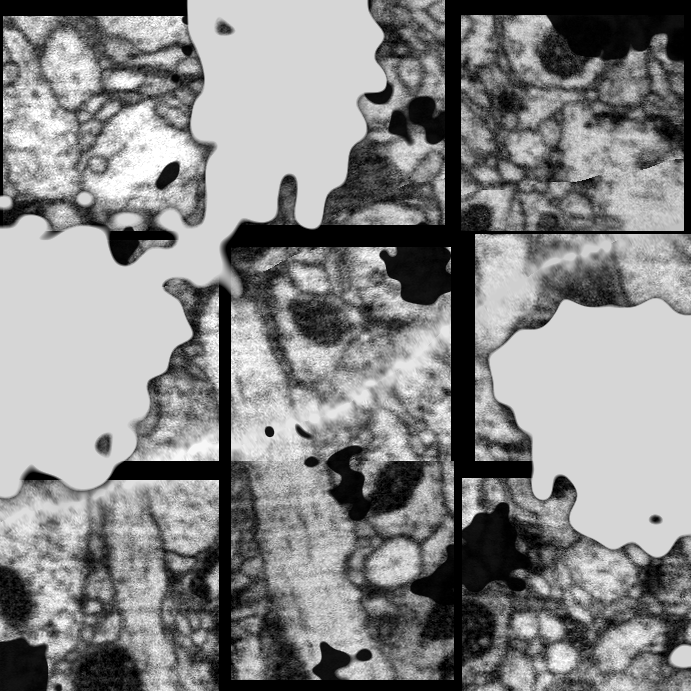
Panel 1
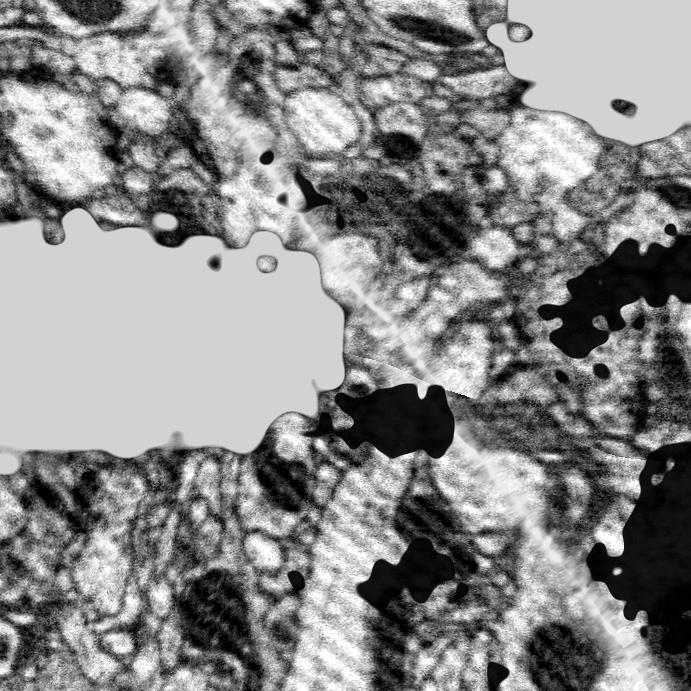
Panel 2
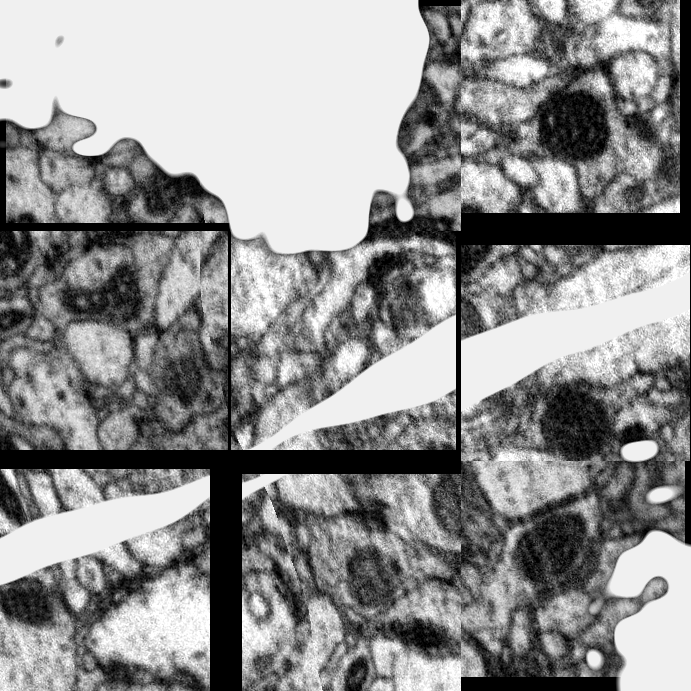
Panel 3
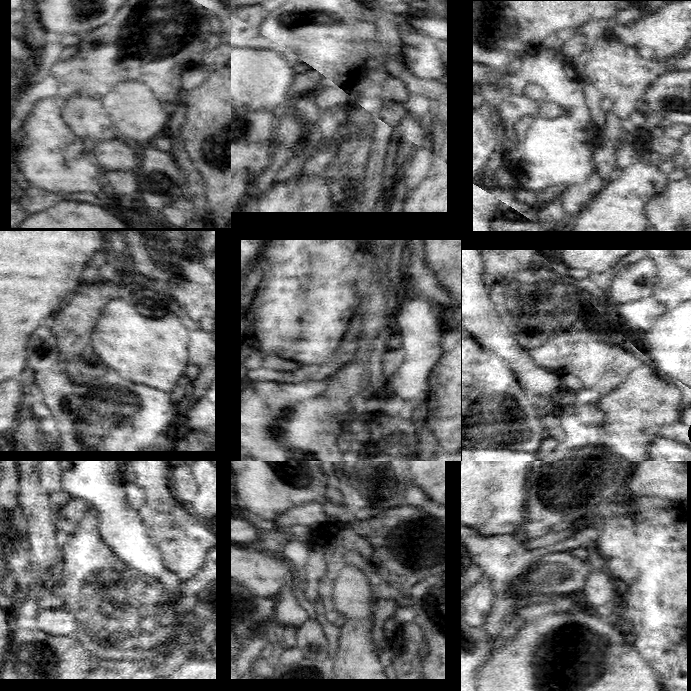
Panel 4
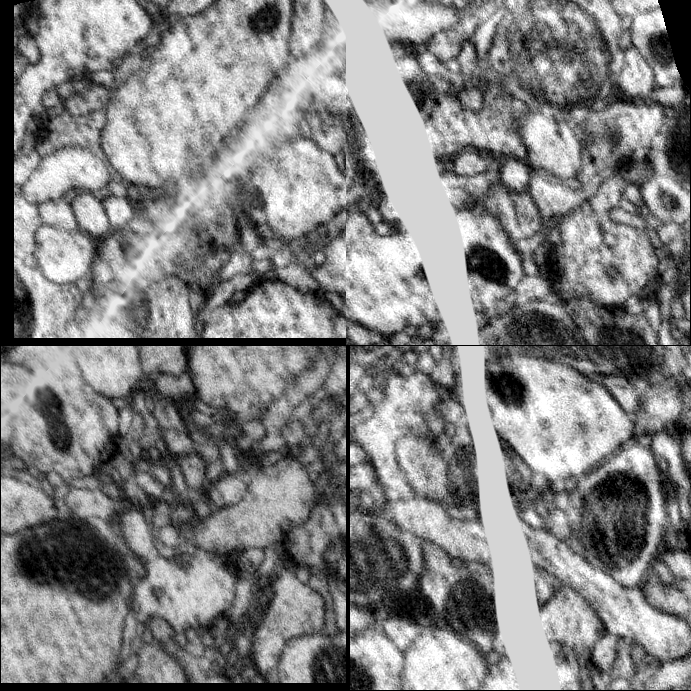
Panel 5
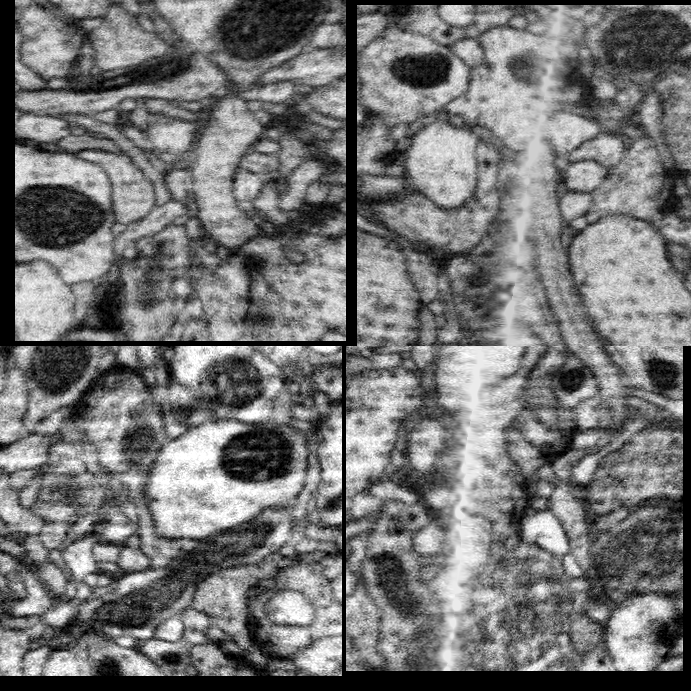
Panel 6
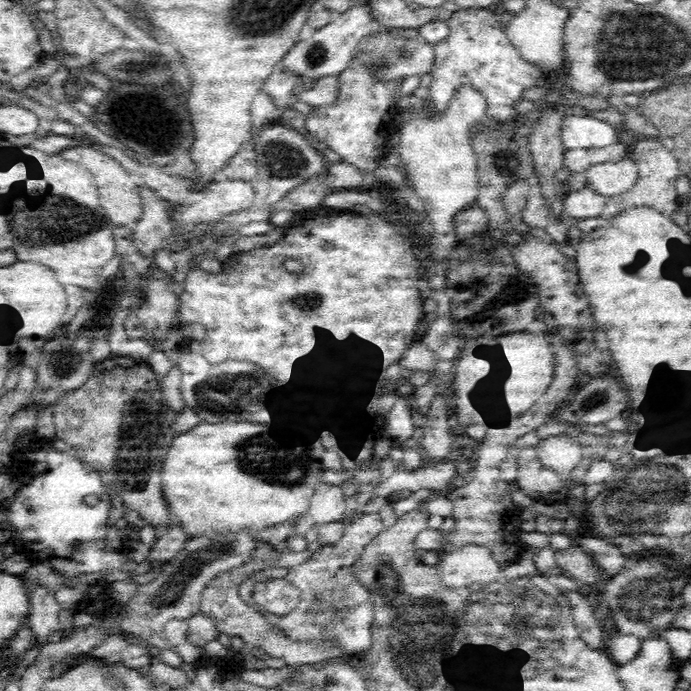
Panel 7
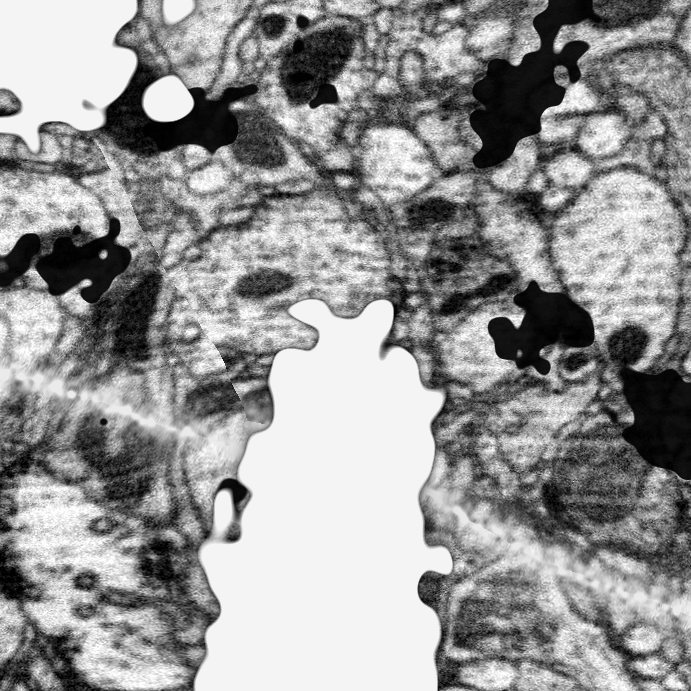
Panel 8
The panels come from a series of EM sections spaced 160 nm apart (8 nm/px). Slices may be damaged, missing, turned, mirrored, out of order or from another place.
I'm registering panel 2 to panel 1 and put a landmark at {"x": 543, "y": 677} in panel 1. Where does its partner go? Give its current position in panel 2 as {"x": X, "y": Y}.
{"x": 147, "y": 671}

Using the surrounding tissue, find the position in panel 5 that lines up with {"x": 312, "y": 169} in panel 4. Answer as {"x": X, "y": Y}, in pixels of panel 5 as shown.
{"x": 190, "y": 392}

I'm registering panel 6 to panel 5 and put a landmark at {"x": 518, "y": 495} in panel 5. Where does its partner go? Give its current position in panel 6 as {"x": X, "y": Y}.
{"x": 141, "y": 415}

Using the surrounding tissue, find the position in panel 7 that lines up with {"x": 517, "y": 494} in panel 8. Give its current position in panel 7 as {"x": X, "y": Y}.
{"x": 541, "y": 528}

